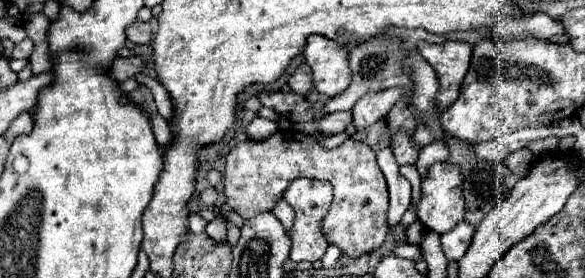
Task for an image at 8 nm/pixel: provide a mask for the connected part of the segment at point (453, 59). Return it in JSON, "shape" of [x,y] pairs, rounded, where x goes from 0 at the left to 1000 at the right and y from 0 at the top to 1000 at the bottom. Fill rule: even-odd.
{"shape":[[[764,144],[757,158],[716,158],[713,173],[747,259],[754,302],[754,331],[747,338],[747,396],[761,396],[785,345],[785,309],[805,216],[805,165],[788,144]]]}

